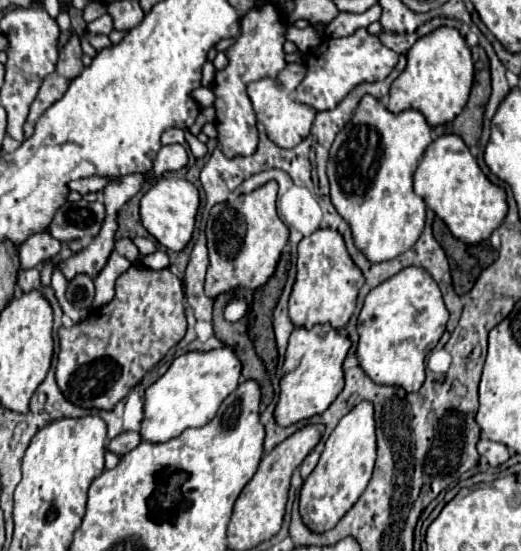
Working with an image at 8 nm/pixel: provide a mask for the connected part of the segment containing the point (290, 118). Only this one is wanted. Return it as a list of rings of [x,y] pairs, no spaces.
[[[287,64],[277,74],[277,78],[263,78],[263,80],[251,82],[247,86],[247,94],[253,102],[257,120],[265,126],[265,132],[267,132],[269,140],[273,140],[279,148],[295,148],[303,138],[307,138],[307,134],[311,130],[311,124],[313,124],[313,118],[317,114],[315,108],[311,108],[307,104],[301,104],[301,102],[295,102],[291,98],[293,90],[303,80],[303,76],[305,76],[305,66],[303,64]]]

